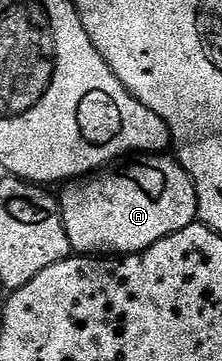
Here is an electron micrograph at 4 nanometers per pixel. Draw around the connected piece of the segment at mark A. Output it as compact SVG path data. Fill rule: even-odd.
M144 155L116 167L105 167L65 184L58 193L60 214L70 235L73 250L80 255L127 255L140 253L154 243L190 227L198 221L198 195L192 182L192 176L186 172L172 155Z

